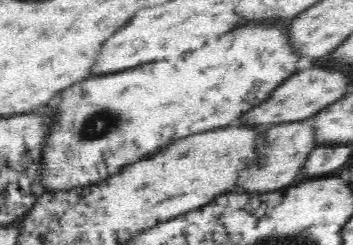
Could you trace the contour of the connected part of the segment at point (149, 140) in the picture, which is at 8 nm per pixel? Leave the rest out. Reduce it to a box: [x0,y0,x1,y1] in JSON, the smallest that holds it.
[40,21,297,192]

